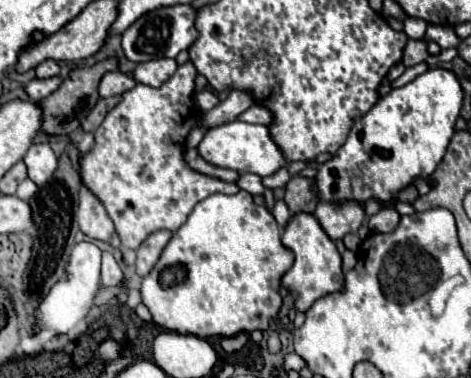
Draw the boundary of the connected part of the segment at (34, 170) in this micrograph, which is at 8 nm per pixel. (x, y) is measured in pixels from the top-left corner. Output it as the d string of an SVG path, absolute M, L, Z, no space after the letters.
M42 142L42 144L32 144L30 146L30 150L24 156L24 164L28 168L28 178L34 184L44 186L52 178L52 174L56 170L58 158L56 158L54 150L48 144Z

